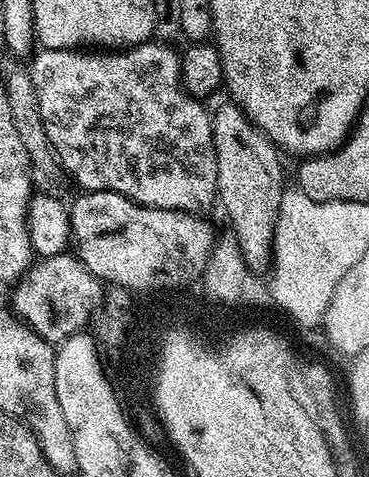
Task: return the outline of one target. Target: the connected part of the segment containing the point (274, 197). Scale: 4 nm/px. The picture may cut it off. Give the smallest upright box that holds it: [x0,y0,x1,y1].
[211,103,285,269]

